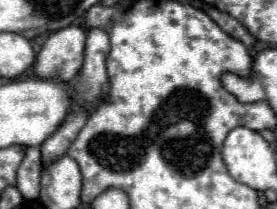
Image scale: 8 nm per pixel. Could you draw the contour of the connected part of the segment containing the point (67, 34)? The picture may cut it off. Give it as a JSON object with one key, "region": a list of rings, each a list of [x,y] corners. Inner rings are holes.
{"region":[[[80,26],[62,28],[46,40],[38,52],[34,72],[36,76],[60,76],[60,80],[74,80],[84,60],[86,30]]]}

